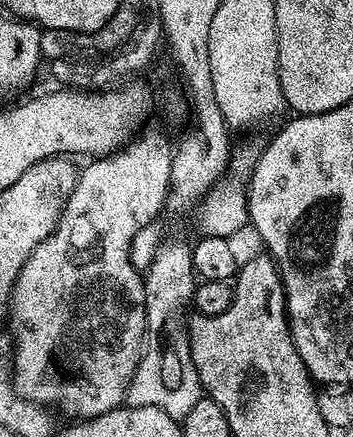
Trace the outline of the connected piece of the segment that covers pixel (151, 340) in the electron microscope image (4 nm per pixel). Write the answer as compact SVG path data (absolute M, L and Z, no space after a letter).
M162 241L157 247L155 256L148 259L149 271L144 271L145 279L145 351L141 354L139 368L135 368L135 376L125 393L125 402L131 406L150 406L167 412L167 416L183 420L191 408L202 398L201 381L195 372L195 364L191 360L189 347L189 331L187 329L187 313L185 306L190 305L195 285L193 273L193 255L188 245L181 242Z

